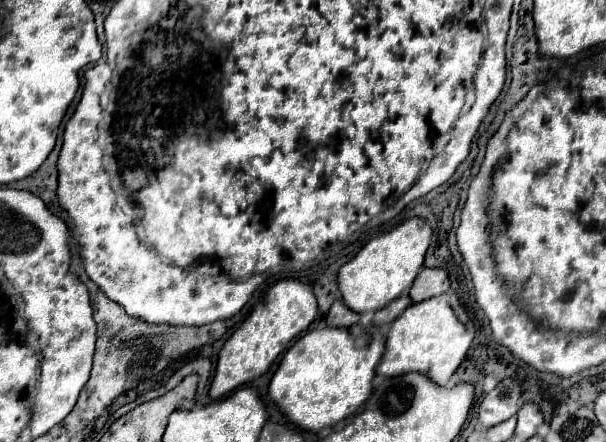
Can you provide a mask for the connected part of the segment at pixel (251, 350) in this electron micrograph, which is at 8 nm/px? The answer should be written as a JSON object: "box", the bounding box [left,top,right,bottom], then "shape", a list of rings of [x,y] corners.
{"box":[210,278,318,400],"shape":[[[290,278],[272,284],[266,290],[264,298],[254,306],[250,316],[224,342],[218,354],[216,374],[210,384],[210,398],[212,400],[224,398],[236,388],[262,376],[274,364],[278,354],[288,348],[294,336],[298,336],[310,326],[310,322],[316,318],[316,312],[318,312],[318,304],[310,286]]]}

